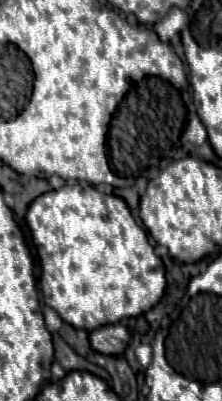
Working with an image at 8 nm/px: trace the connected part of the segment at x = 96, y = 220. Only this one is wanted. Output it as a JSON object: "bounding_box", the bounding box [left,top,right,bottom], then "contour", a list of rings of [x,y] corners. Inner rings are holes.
{"bounding_box":[25,185,167,331],"contour":[[[65,185],[57,191],[39,195],[29,205],[25,219],[41,261],[43,301],[73,327],[93,331],[107,323],[119,323],[123,317],[137,317],[155,307],[163,297],[167,285],[163,261],[155,255],[147,233],[135,223],[121,197],[105,195],[91,185]]]}

